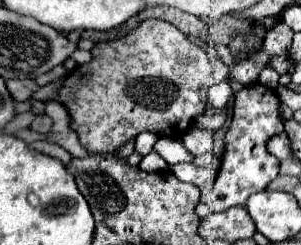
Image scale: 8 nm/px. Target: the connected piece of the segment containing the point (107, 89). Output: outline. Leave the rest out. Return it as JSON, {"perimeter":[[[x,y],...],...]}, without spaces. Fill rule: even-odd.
{"perimeter":[[[149,19],[143,21],[129,35],[109,41],[97,43],[91,49],[91,63],[79,65],[73,73],[67,75],[63,87],[57,95],[57,101],[65,105],[71,115],[71,129],[79,135],[79,141],[91,153],[109,153],[121,149],[127,141],[135,139],[143,131],[151,131],[159,137],[181,139],[191,121],[205,113],[205,93],[211,87],[211,53],[193,43],[187,35],[177,31],[171,23]]]}

